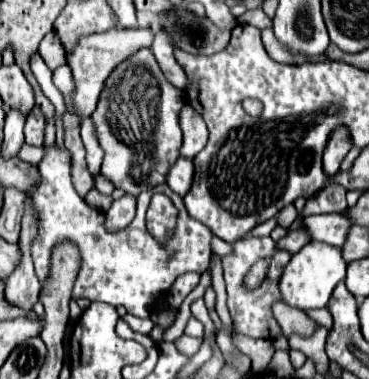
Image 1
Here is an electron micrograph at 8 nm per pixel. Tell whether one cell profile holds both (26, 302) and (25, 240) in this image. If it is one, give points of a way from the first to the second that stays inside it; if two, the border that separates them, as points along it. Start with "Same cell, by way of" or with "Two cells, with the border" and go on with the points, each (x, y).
Same cell, by way of (28, 271)

